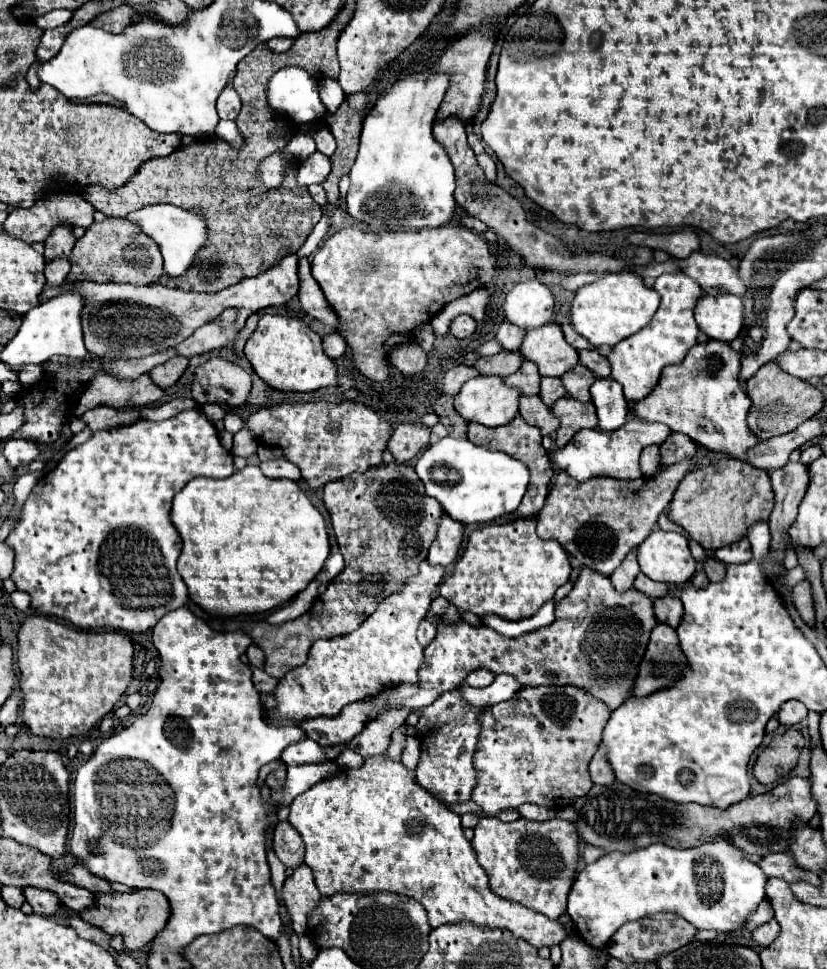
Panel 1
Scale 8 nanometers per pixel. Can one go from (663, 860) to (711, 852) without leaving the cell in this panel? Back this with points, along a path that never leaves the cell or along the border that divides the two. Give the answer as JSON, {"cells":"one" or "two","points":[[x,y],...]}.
{"cells":"one","points":[[687,855]]}

